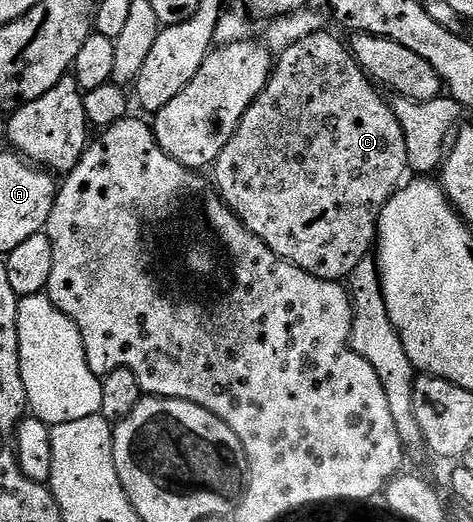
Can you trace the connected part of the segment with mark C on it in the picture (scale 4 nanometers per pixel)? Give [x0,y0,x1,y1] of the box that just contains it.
[213,32,410,282]

